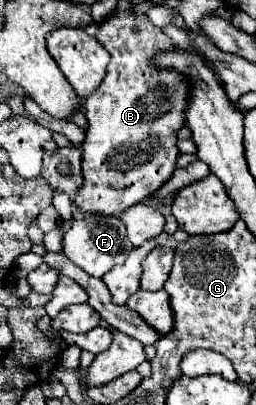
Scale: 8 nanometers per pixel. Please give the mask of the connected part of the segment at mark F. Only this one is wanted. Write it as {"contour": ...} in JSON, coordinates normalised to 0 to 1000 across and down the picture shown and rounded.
{"contour":[[[289,526],[281,565],[250,580],[250,630],[273,635],[297,654],[313,654],[359,684],[406,684],[438,659],[477,654],[523,605],[492,580],[492,560],[469,541],[367,541],[359,531]]]}

